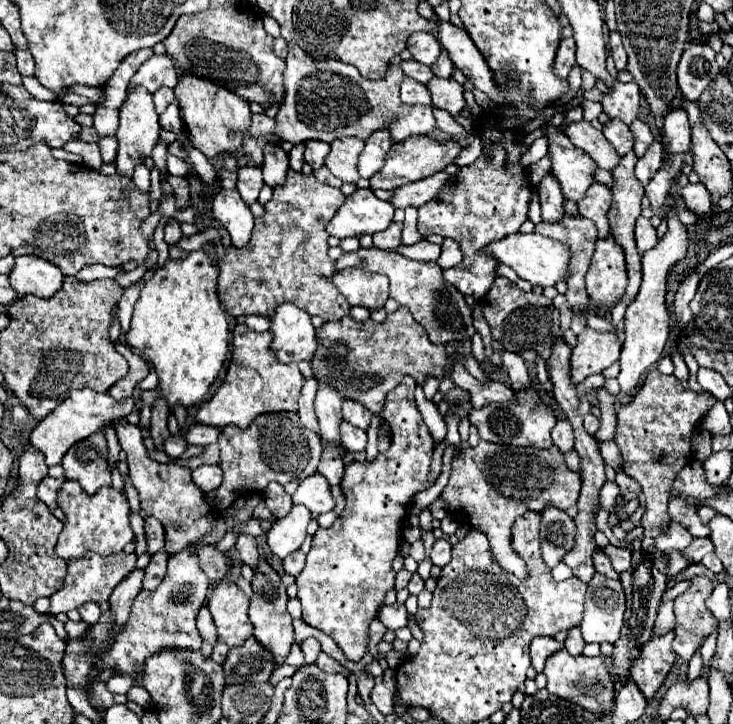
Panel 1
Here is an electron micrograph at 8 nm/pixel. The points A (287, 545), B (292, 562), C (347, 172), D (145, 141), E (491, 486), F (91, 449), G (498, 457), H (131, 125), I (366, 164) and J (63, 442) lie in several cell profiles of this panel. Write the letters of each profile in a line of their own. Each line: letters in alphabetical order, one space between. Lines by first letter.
A
B
C
D H
E G
F
I
J

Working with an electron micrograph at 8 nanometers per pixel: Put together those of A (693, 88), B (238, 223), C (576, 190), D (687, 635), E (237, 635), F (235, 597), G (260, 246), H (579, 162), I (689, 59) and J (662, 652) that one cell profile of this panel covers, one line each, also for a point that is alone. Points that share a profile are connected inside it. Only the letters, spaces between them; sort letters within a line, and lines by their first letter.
A I
B
C H
D
E F
G
J

